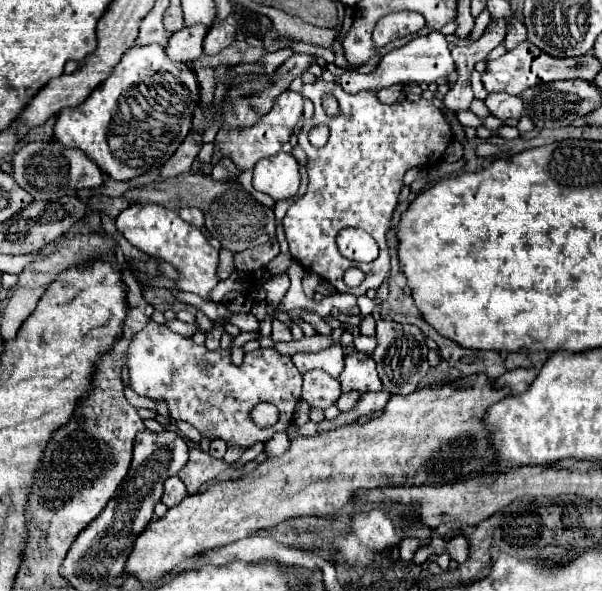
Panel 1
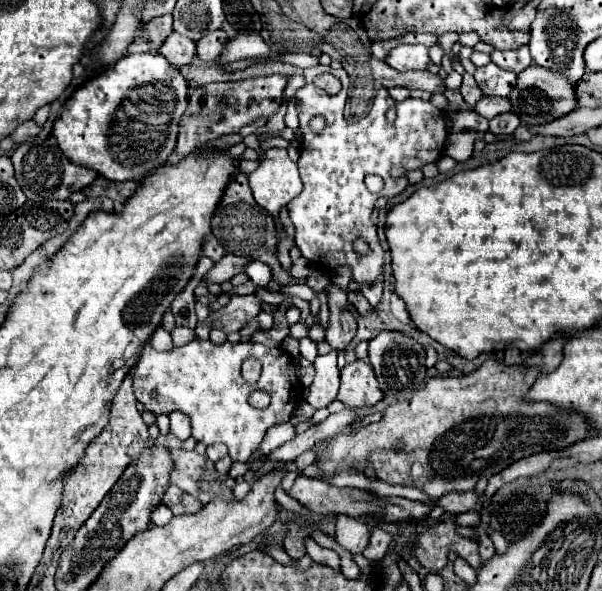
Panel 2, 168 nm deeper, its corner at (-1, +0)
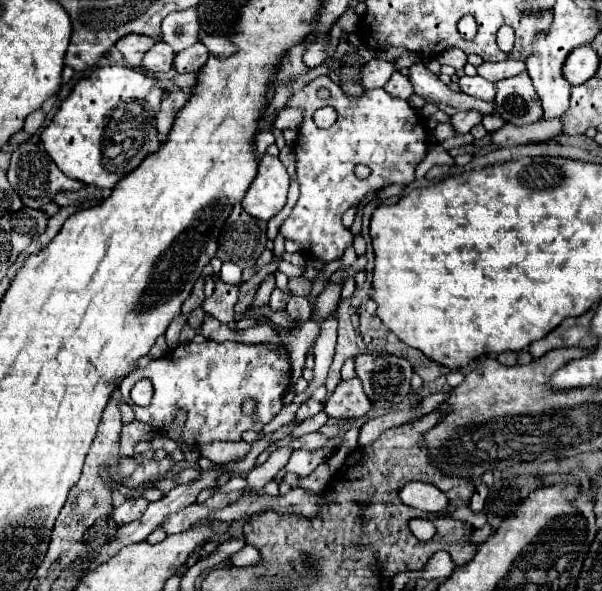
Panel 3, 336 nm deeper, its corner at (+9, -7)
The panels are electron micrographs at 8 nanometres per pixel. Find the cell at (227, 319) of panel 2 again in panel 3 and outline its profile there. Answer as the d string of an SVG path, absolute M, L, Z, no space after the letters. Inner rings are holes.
M267 276L267 278L261 282L259 290L257 290L257 296L255 296L255 300L253 300L253 306L265 306L265 304L269 302L269 296L271 296L273 288L275 288L275 276Z

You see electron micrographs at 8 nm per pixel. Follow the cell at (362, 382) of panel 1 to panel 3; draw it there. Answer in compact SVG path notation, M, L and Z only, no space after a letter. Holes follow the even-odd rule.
M357 378L343 380L335 388L335 392L325 402L325 412L331 418L361 418L371 410L369 398L365 396L361 382Z

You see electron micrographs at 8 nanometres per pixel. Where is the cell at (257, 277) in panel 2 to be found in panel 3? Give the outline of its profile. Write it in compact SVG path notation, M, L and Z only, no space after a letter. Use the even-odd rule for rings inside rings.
M223 262L223 268L221 268L219 274L221 274L223 282L229 282L229 284L239 284L241 282L241 268L237 264Z

